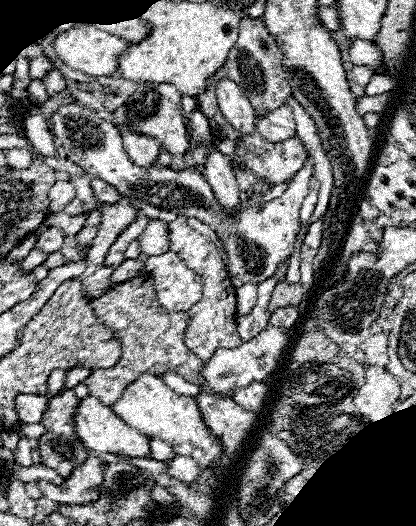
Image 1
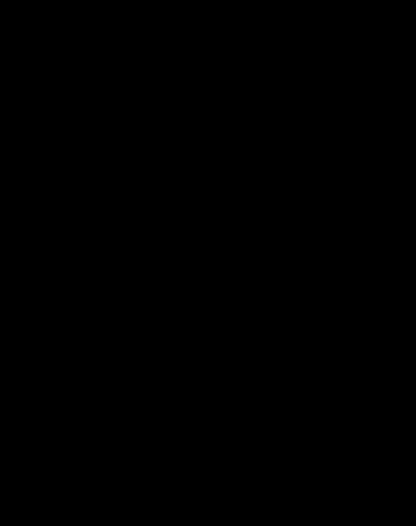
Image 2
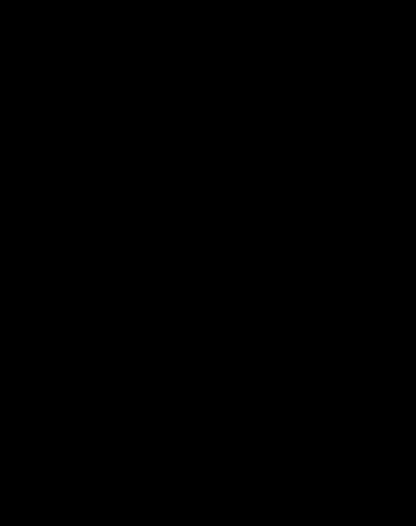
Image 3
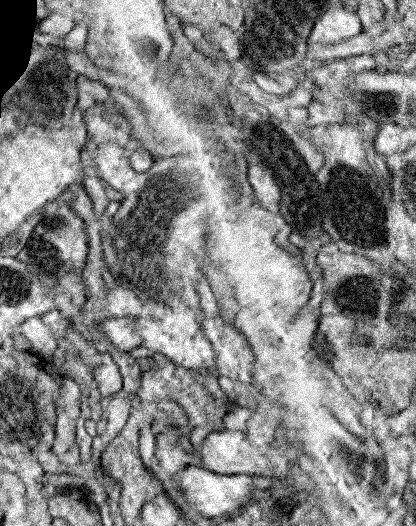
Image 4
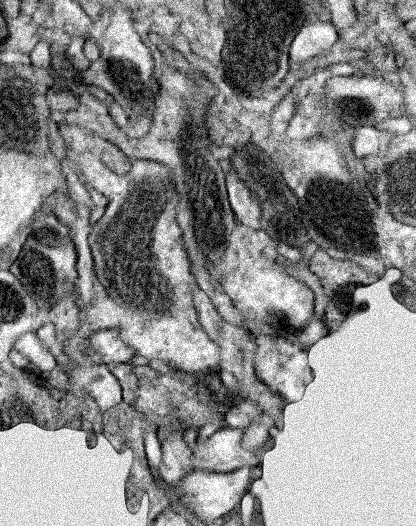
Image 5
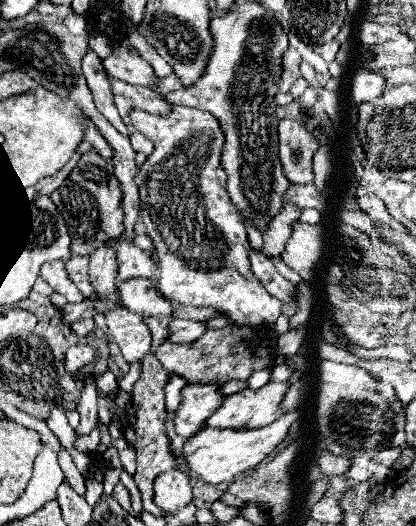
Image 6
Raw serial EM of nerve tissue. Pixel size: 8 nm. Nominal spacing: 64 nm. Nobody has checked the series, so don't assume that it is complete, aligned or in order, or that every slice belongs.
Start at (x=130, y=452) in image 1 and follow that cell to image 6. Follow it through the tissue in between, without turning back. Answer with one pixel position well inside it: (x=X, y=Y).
(x=223, y=455)

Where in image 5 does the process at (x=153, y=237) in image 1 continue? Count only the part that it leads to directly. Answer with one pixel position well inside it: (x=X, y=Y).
(x=109, y=343)

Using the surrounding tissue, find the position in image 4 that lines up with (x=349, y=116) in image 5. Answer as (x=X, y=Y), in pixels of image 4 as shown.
(x=369, y=110)

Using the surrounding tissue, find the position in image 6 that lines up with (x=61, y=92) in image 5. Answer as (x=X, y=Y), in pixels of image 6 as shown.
(x=100, y=36)

